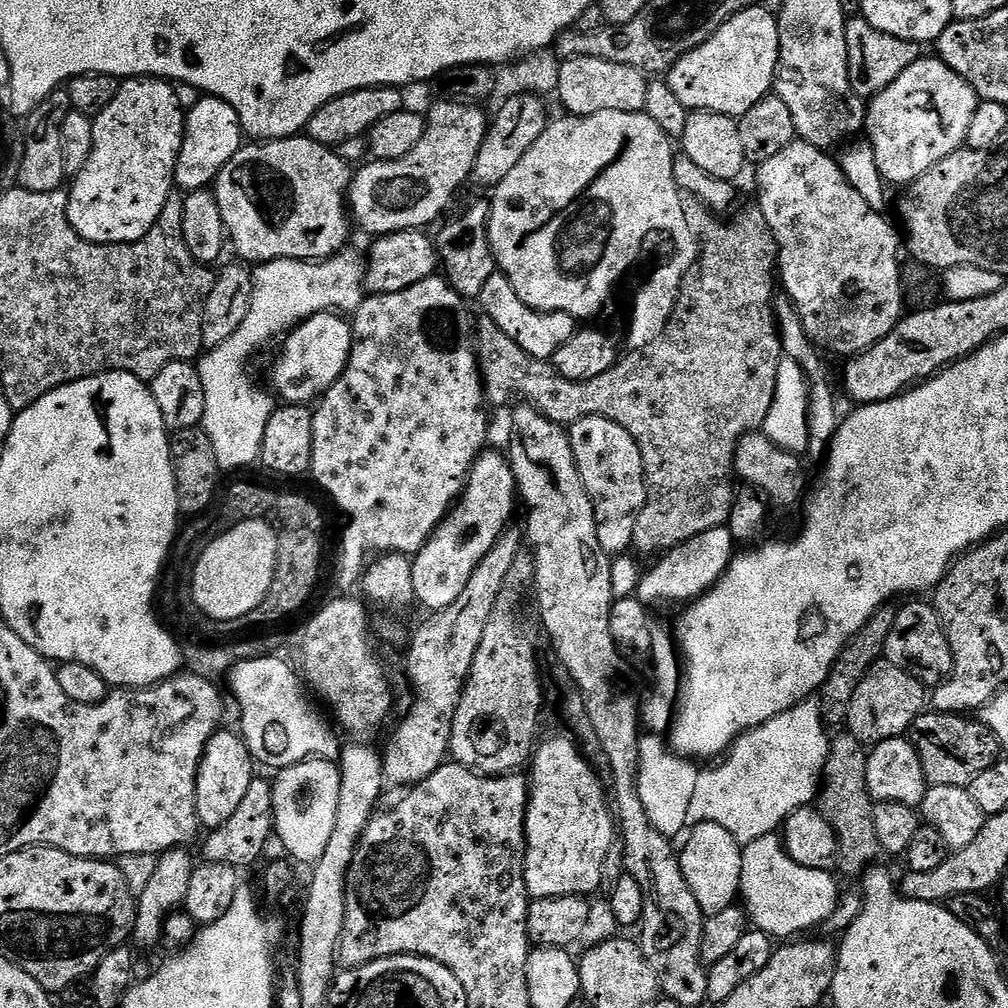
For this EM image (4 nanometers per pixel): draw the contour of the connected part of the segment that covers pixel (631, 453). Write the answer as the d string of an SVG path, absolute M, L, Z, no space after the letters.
M601 416L582 418L571 425L570 435L580 477L594 506L598 542L602 542L602 550L609 558L623 557L632 548L638 514L642 514L648 501L638 442L634 442L618 422L610 422L610 418Z

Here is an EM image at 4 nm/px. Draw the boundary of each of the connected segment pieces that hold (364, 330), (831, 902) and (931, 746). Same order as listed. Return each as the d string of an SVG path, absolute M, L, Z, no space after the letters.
M439 275L426 278L398 294L369 295L351 321L354 343L346 370L334 382L334 386L325 392L315 405L312 421L314 422L314 454L312 455L311 479L316 479L328 491L328 496L344 511L348 525L344 528L344 537L340 540L340 584L344 588L356 588L370 563L373 554L397 552L409 558L423 550L434 530L447 516L452 505L459 500L474 462L485 451L484 443L488 440L488 412L484 399L484 382L477 356L477 317L472 317L469 301L458 295L447 280Z
M777 834L764 835L742 849L740 894L749 923L774 940L788 940L810 928L821 927L837 908L840 890L832 872L801 866L790 858L783 839Z
M925 711L913 722L910 739L918 750L922 770L931 786L958 786L967 788L982 770L990 770L1001 759L1000 743L996 735L983 722L964 714Z

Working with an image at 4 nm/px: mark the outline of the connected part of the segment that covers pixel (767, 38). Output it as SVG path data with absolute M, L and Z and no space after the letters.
M767 6L731 16L702 46L690 50L666 73L670 90L689 110L739 118L773 91L780 57L780 21Z

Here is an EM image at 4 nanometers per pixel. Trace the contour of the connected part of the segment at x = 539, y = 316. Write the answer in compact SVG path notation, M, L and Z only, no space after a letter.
M499 270L486 281L486 287L478 297L479 304L481 308L479 311L483 315L494 318L494 322L513 342L518 342L518 346L522 346L522 350L526 350L526 354L539 360L551 361L552 356L558 354L559 348L565 342L570 342L570 338L578 330L578 322L570 314L539 312L526 306L526 302L522 302L522 298L518 298L518 294L514 294L514 286L510 286L504 273Z

